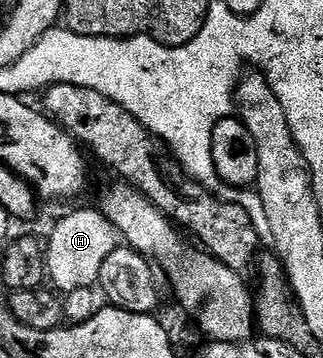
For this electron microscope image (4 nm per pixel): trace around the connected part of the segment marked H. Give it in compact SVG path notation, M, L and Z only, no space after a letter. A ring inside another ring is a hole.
M100 210L73 211L53 227L45 248L47 279L58 292L94 286L100 280L101 266L119 245L119 232ZM54 283L54 284L53 284Z

